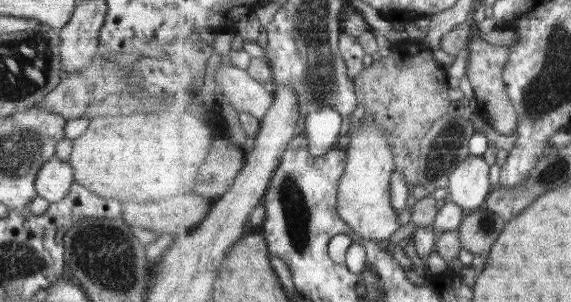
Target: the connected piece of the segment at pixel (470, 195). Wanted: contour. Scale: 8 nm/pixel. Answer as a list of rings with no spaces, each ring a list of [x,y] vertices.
[[[473,153],[452,173],[449,191],[454,202],[473,212],[488,204],[496,187],[492,182],[490,162]]]

